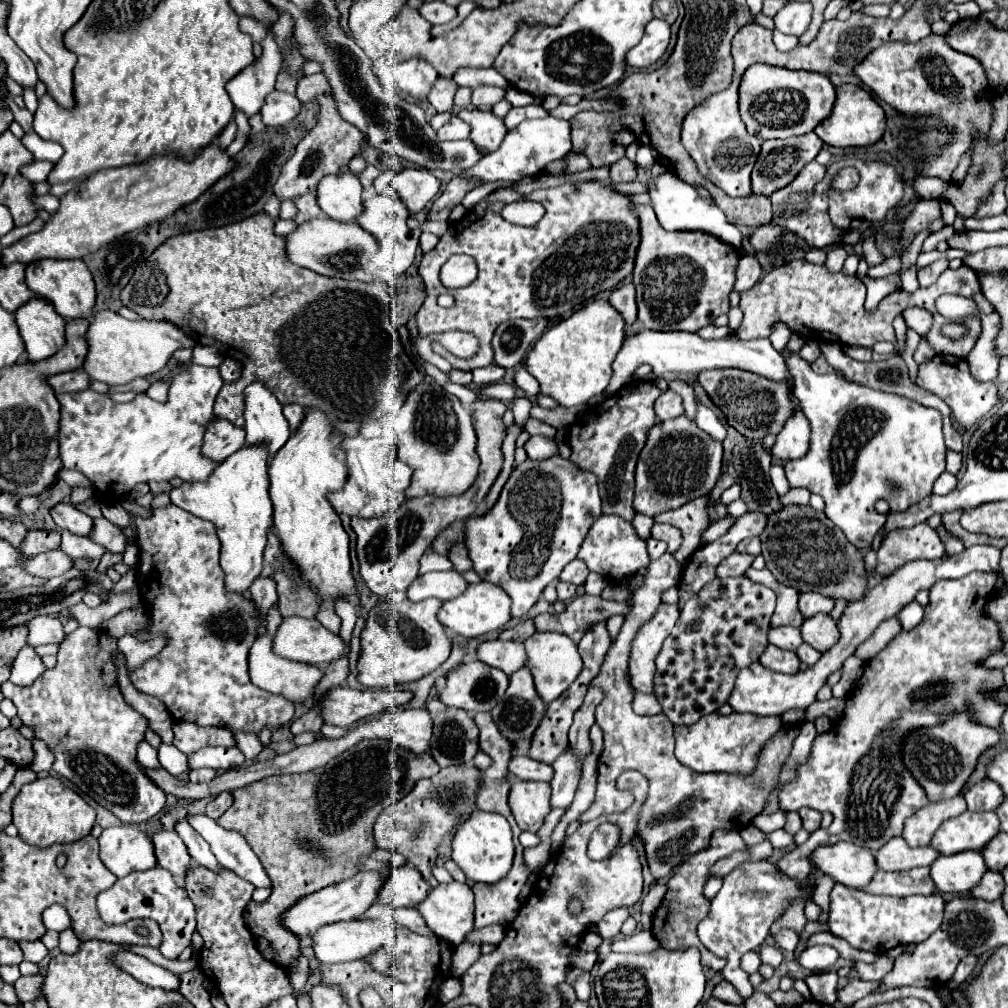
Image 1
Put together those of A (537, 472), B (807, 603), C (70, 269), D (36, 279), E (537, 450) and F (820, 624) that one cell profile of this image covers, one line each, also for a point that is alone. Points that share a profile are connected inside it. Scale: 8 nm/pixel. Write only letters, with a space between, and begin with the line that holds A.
A
B
C D
E
F

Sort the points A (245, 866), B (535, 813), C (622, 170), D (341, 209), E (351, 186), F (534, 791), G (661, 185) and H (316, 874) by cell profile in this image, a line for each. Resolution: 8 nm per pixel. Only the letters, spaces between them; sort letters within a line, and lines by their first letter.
A
B F
C
D E
G
H

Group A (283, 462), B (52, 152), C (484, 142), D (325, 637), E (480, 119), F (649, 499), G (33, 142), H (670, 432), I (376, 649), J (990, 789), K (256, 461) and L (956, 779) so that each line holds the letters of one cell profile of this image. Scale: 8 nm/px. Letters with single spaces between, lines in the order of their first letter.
A
B G
C E
D
F H
I
J
K
L

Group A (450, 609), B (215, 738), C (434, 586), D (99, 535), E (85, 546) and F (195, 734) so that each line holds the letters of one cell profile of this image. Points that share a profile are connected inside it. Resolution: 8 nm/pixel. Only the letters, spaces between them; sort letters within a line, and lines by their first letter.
A
B F
C
D
E

